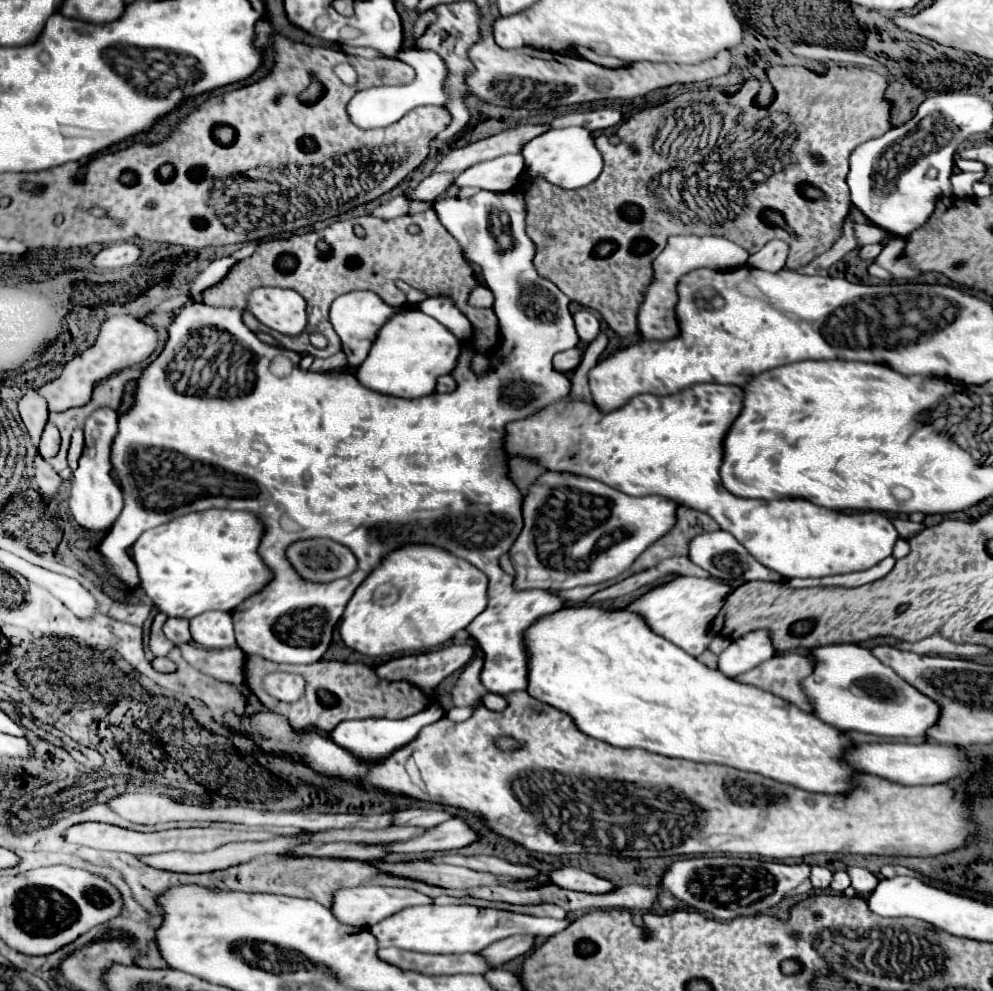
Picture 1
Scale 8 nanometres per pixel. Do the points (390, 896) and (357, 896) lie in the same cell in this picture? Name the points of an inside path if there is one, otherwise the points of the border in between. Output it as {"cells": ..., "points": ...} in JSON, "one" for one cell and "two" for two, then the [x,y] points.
{"cells":"one","points":[[372,900]]}

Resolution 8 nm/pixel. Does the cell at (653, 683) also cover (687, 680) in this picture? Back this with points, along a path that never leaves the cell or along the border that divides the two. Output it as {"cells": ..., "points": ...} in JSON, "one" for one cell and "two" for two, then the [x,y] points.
{"cells":"one","points":[[676,685]]}

